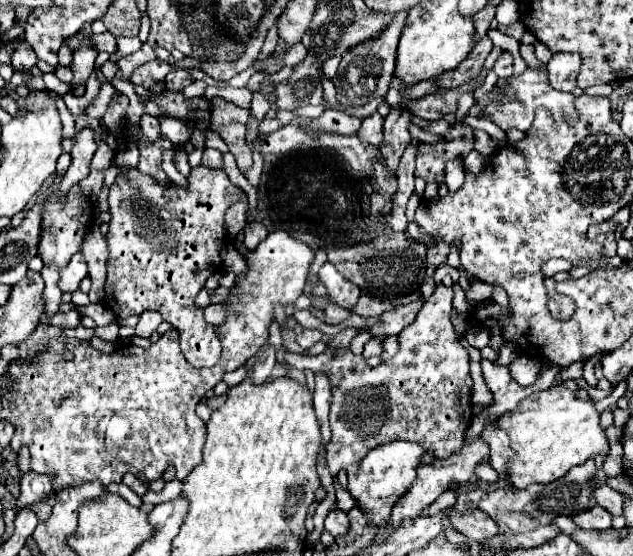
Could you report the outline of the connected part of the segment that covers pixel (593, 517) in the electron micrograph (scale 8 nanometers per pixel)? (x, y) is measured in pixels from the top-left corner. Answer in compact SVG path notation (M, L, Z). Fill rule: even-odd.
M599 505L591 507L589 511L583 511L579 515L573 517L573 521L581 527L581 529L597 529L597 531L605 531L611 527L611 513Z

